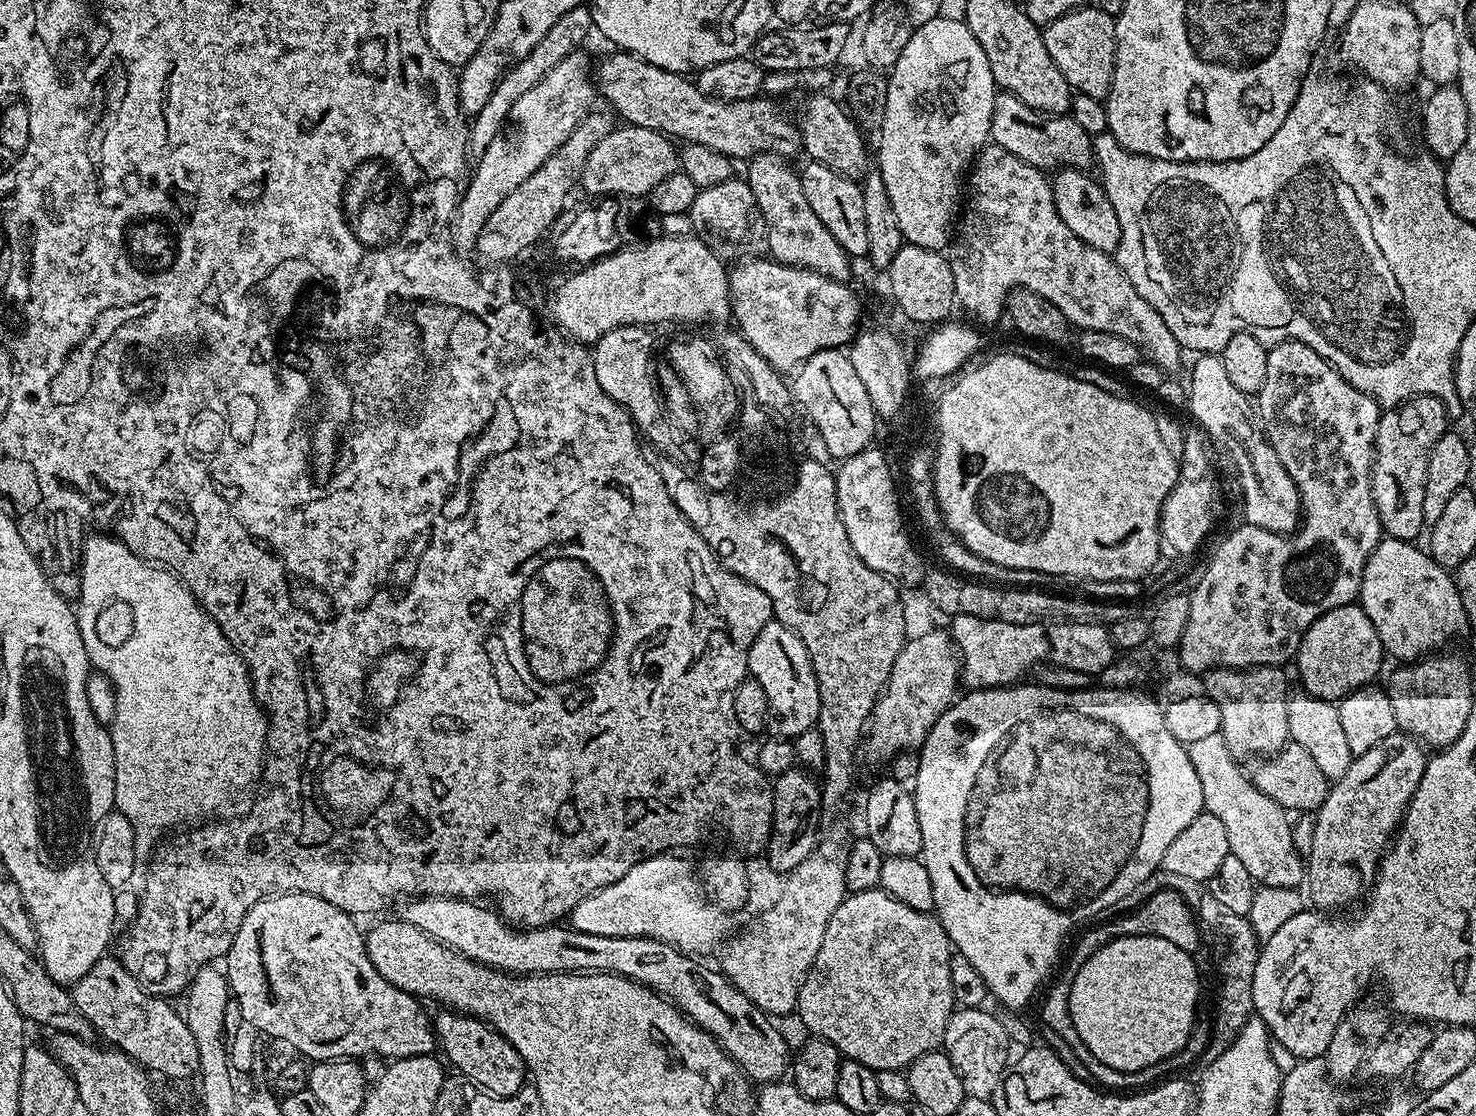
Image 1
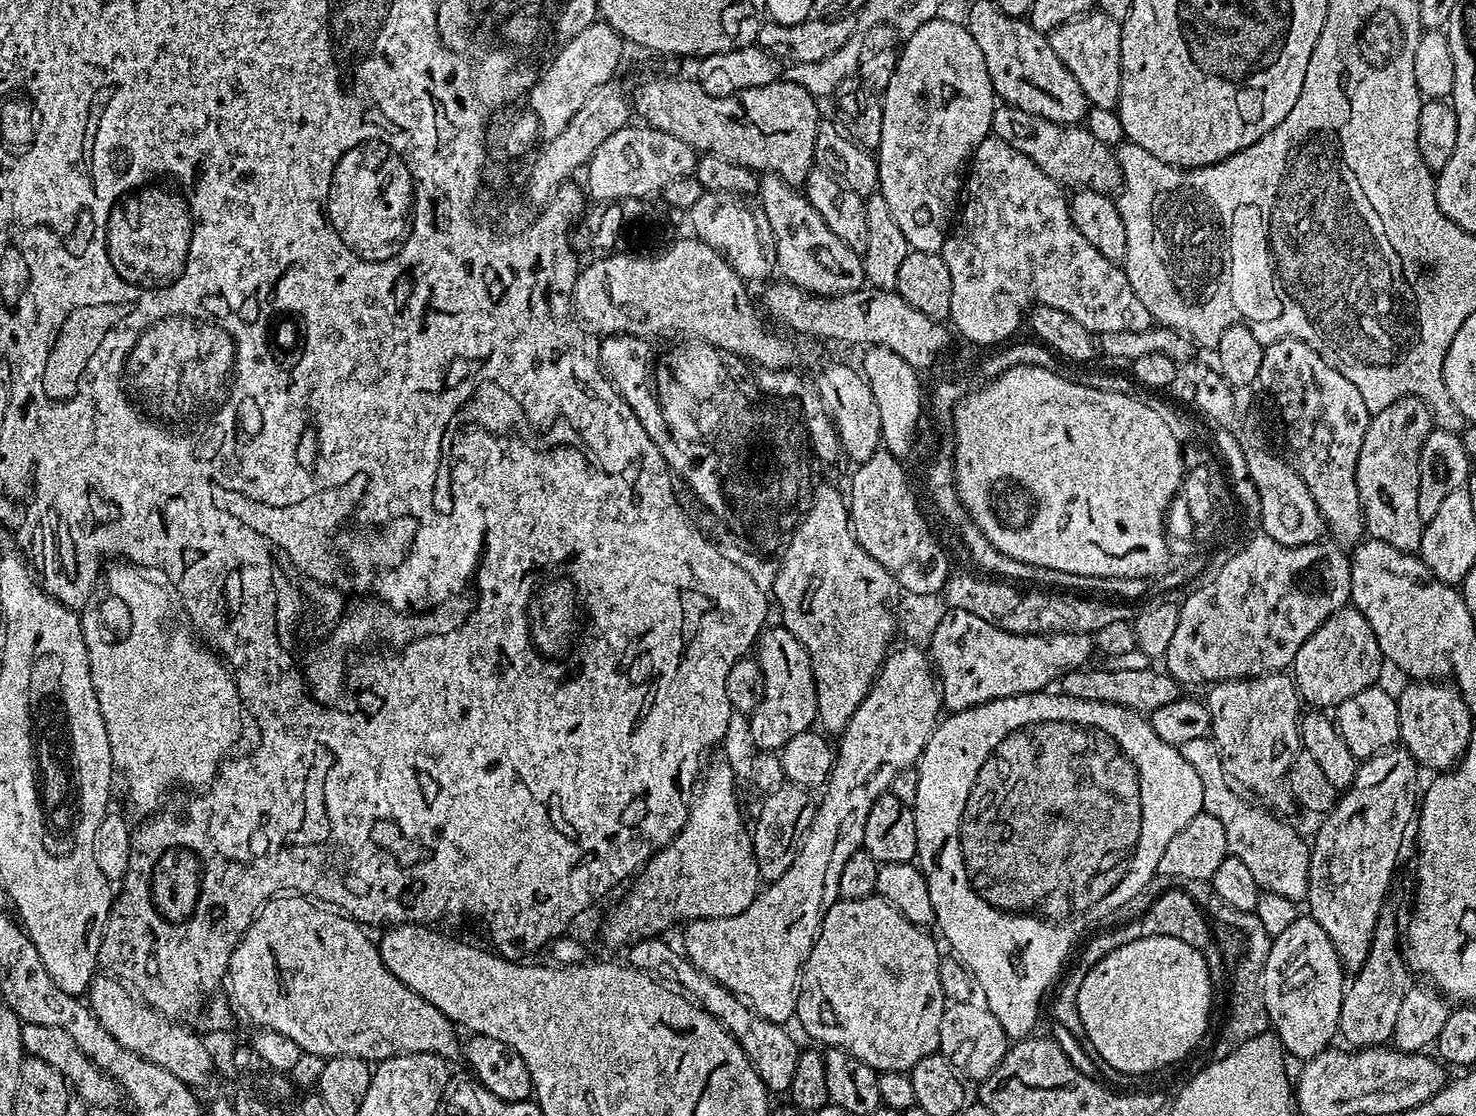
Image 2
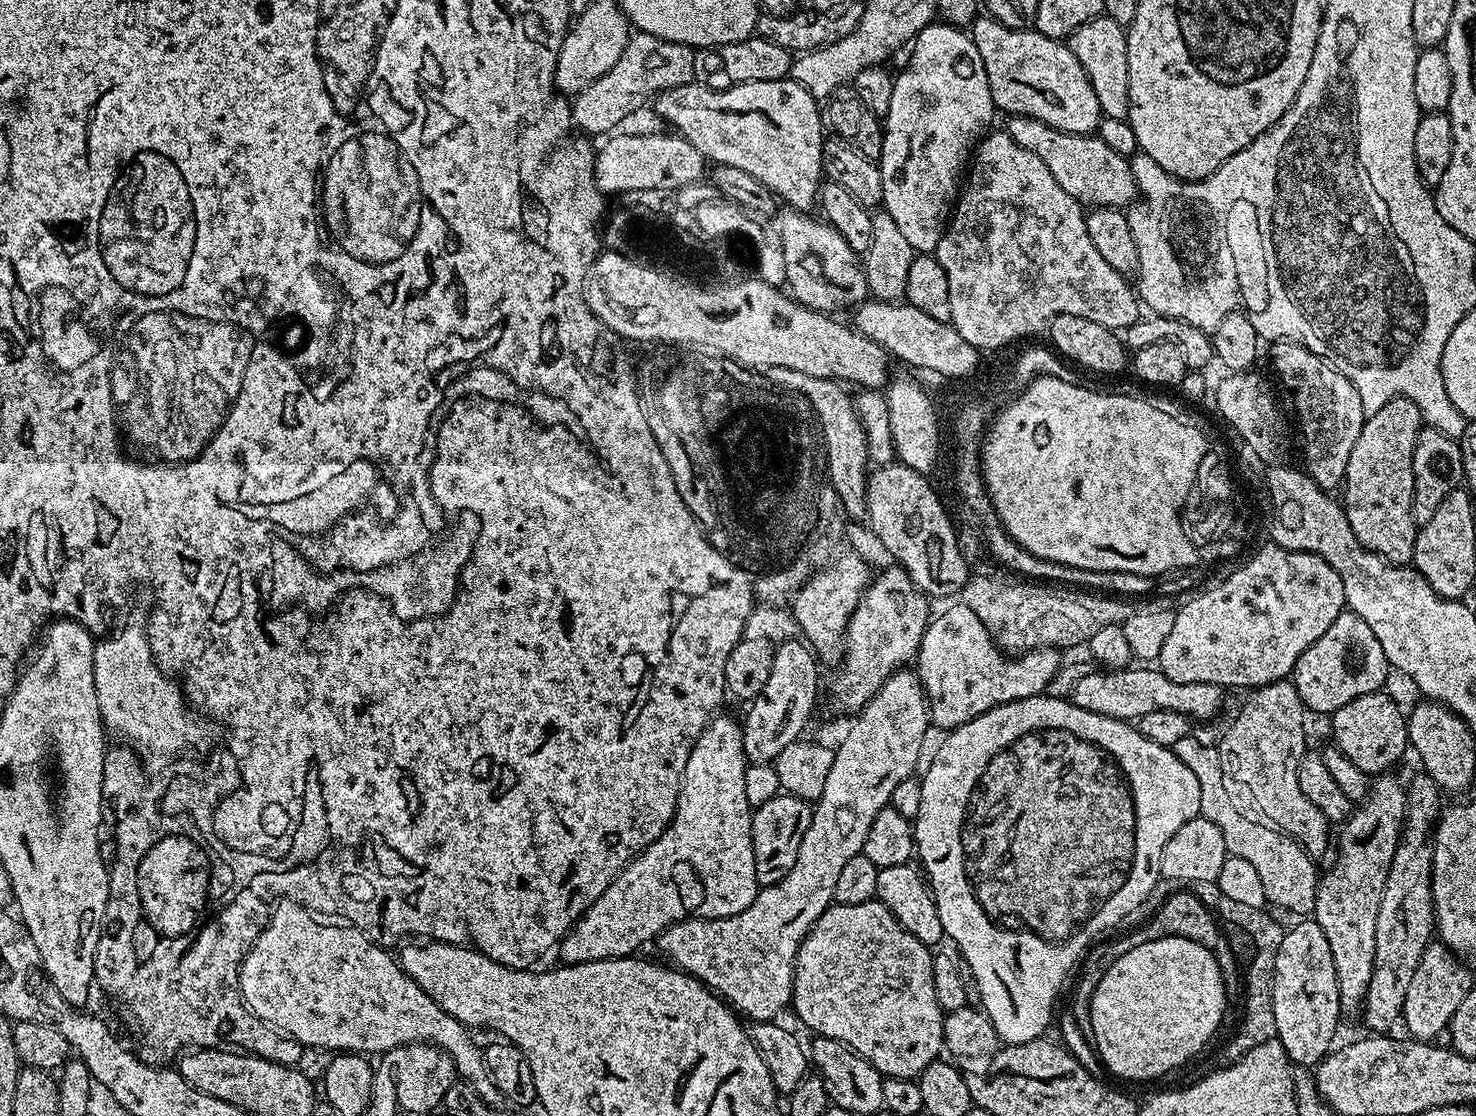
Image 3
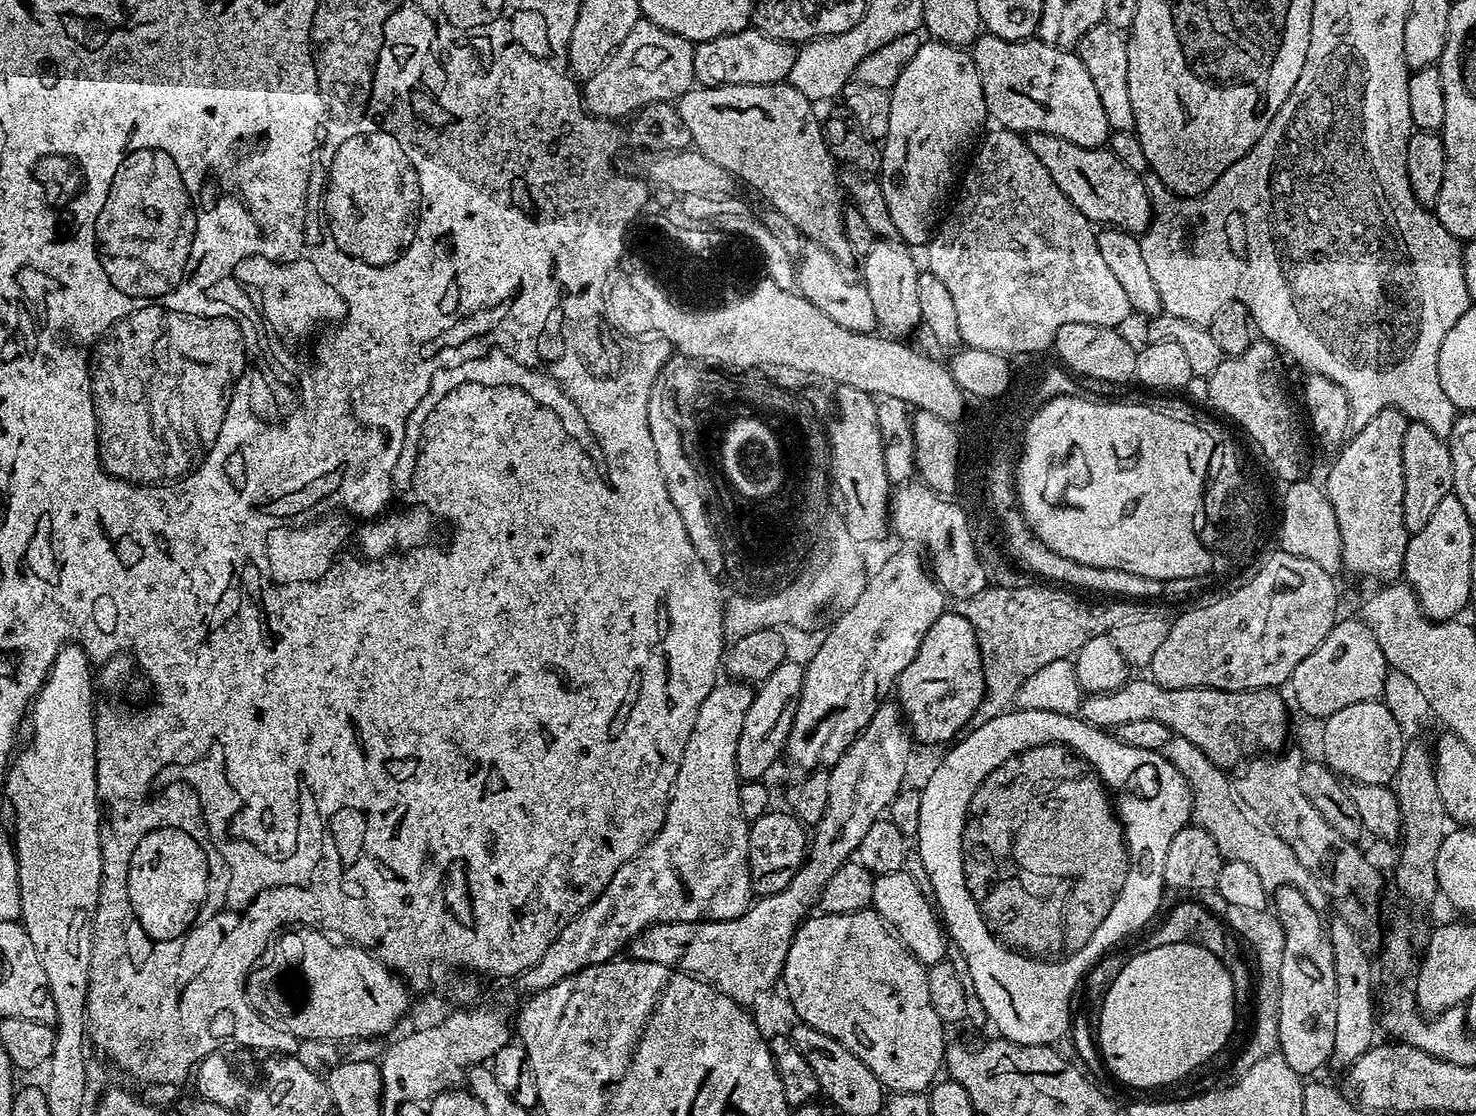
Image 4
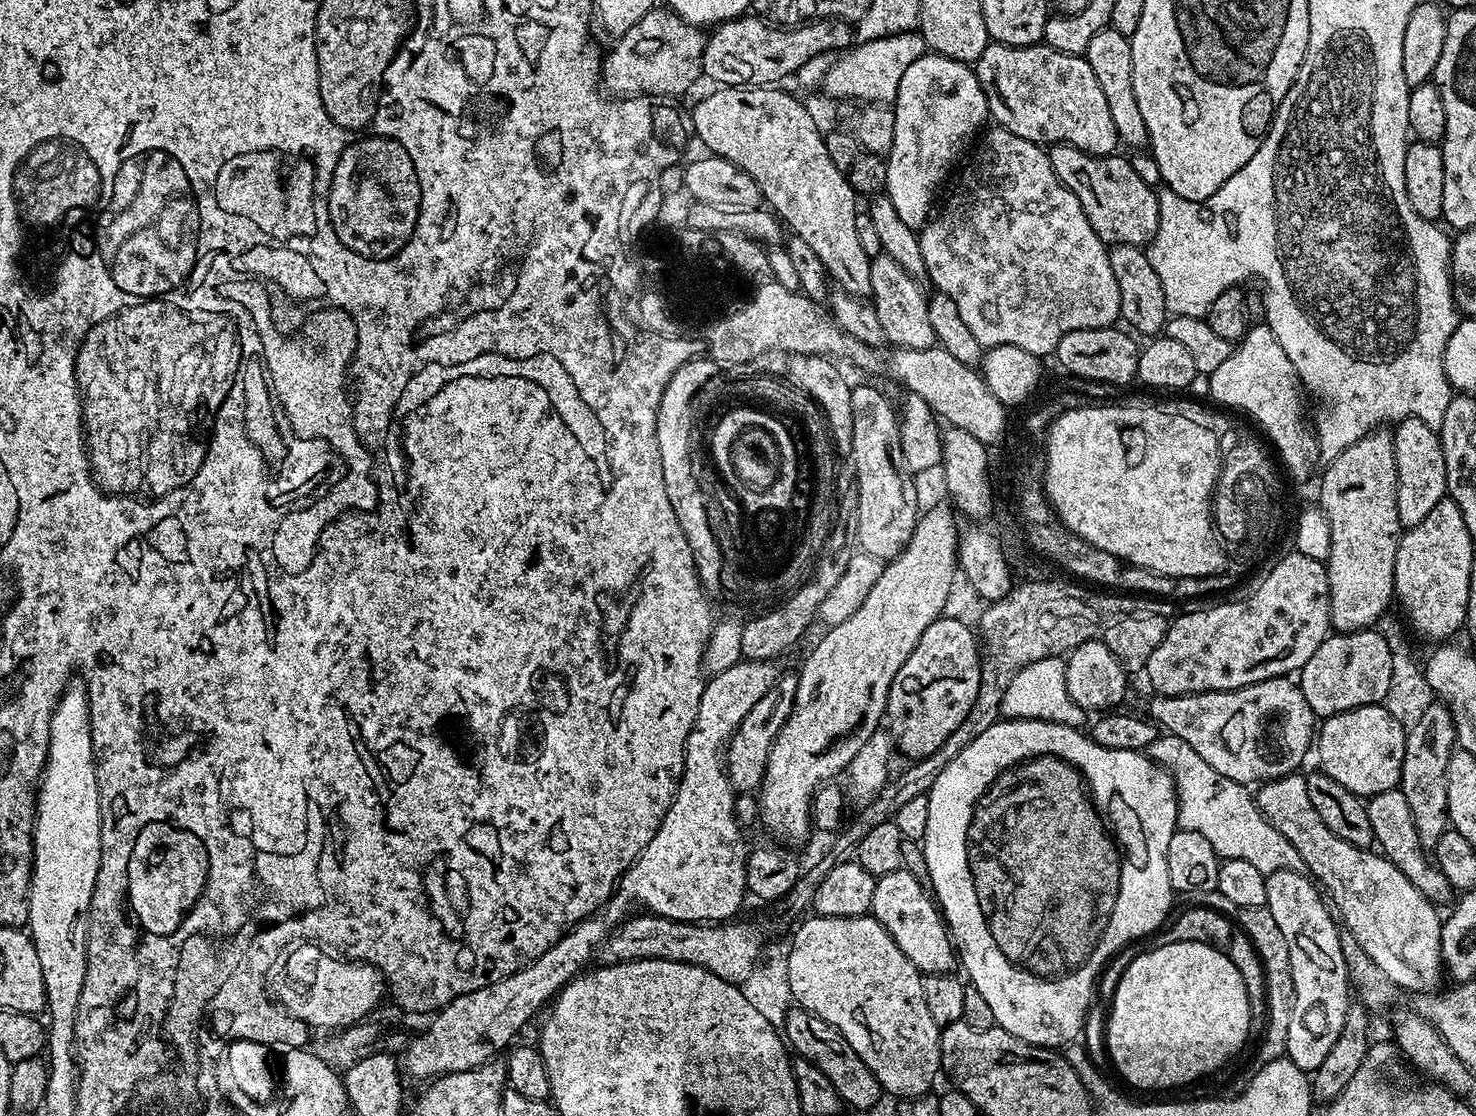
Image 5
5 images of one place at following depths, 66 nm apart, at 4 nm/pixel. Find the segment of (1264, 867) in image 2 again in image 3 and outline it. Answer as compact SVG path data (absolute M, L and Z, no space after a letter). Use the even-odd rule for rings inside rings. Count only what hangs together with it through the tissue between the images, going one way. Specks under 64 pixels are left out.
M1190 734L1174 742L1171 749L1178 762L1187 766L1194 773L1194 778L1198 778L1200 815L1214 822L1218 830L1222 830L1222 838L1226 838L1229 856L1237 856L1252 863L1261 878L1262 890L1266 890L1267 903L1273 904L1273 909L1285 908L1288 912L1304 912L1300 914L1315 913L1318 871L1316 872L1315 866L1312 865L1315 864L1313 857L1305 852L1303 844L1291 840L1279 828L1273 828L1259 819L1251 820L1246 813L1236 809L1236 804L1228 793L1229 785L1220 765L1219 751L1213 745L1211 748L1210 745L1195 740L1195 735Z

